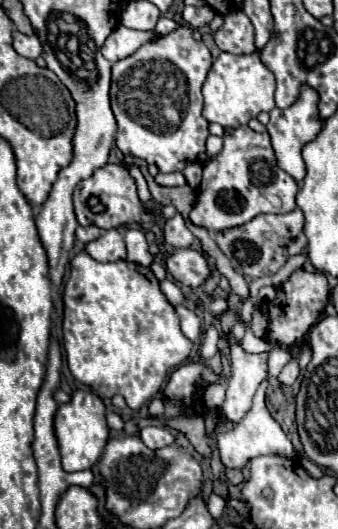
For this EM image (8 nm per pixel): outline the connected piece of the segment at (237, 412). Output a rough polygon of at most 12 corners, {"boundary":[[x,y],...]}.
{"boundary":[[232,343],[232,377],[220,413],[238,423],[266,379],[266,355]]}

